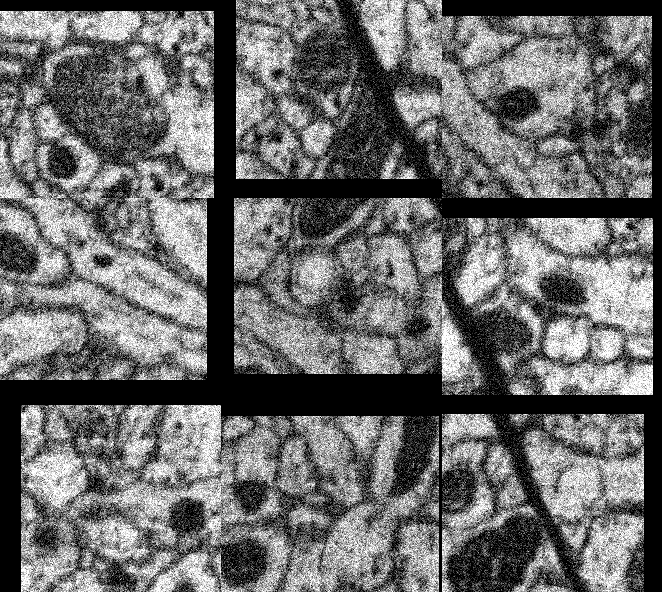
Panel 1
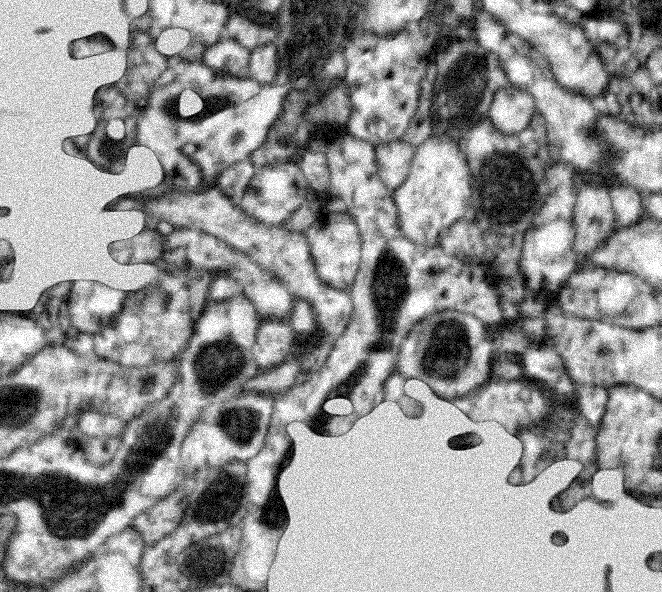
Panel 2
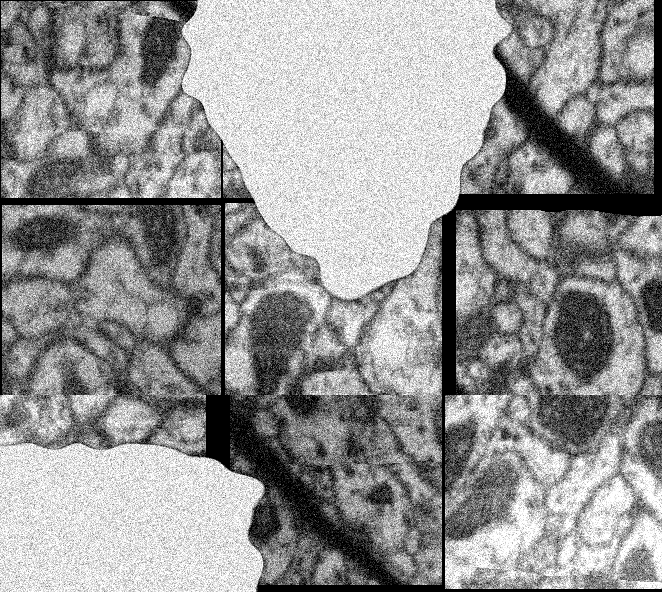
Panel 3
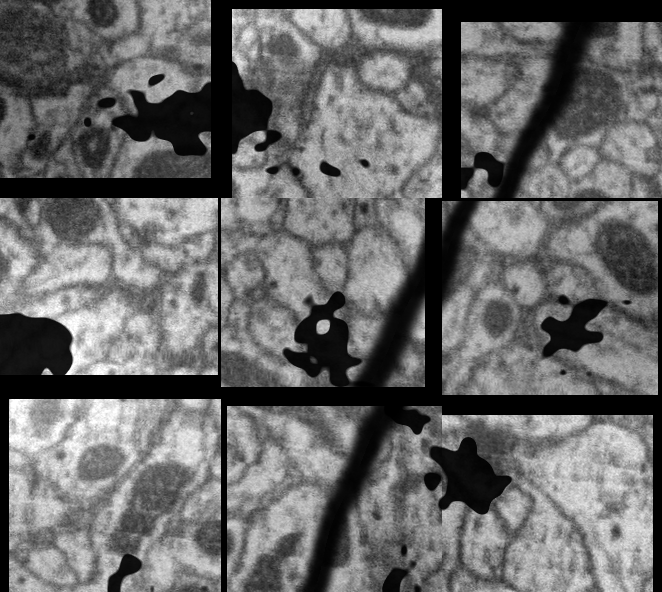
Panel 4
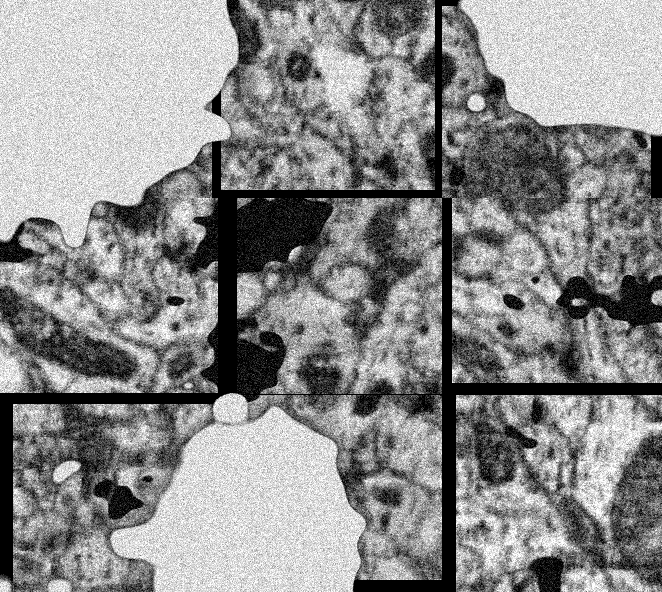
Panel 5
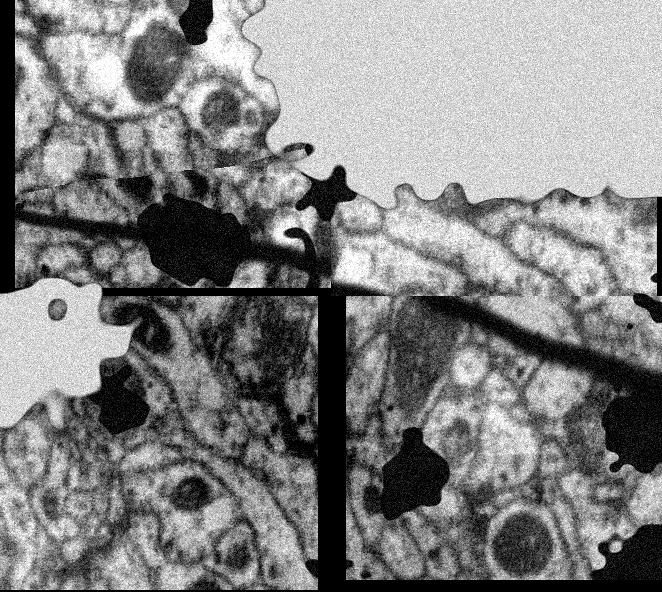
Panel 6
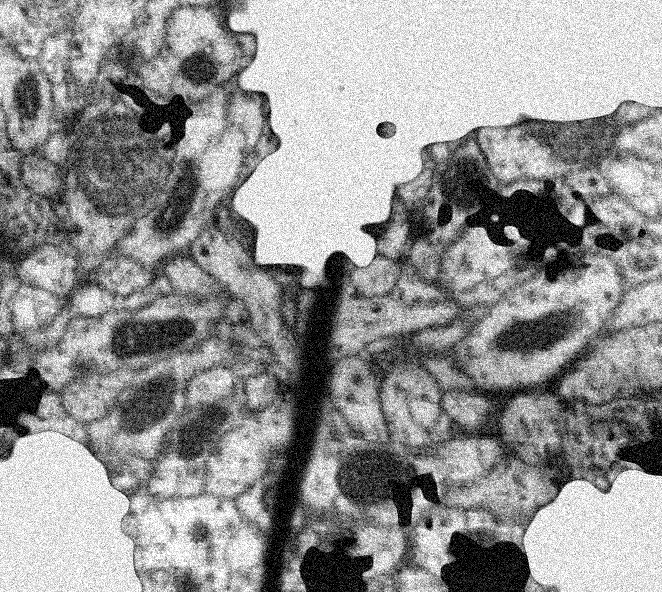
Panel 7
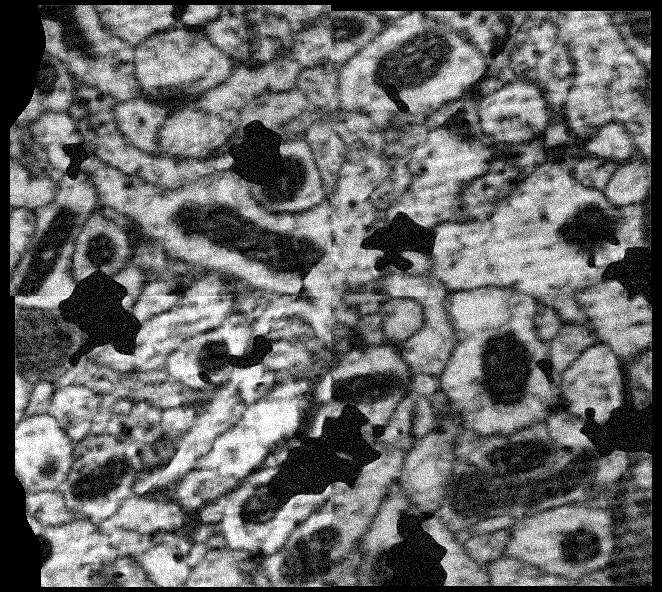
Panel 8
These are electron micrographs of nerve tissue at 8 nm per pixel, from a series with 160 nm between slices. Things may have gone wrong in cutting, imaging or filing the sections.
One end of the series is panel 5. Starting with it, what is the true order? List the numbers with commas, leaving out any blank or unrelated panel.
5, 7, 6, 1, 2, 4, 8, 3

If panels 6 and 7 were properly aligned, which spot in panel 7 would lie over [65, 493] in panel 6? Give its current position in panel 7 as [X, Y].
[67, 75]

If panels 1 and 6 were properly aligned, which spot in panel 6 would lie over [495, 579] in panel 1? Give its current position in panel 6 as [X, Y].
[167, 41]

